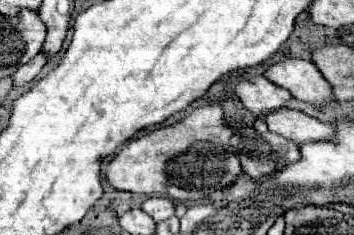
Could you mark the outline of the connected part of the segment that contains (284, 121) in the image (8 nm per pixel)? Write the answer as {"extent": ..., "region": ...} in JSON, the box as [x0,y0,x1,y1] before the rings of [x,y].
{"extent":[260,108,334,144],"region":[[[280,108],[278,112],[268,112],[266,116],[260,116],[260,118],[266,122],[270,132],[290,138],[296,144],[334,138],[334,128],[330,124],[324,124],[298,110]]]}

